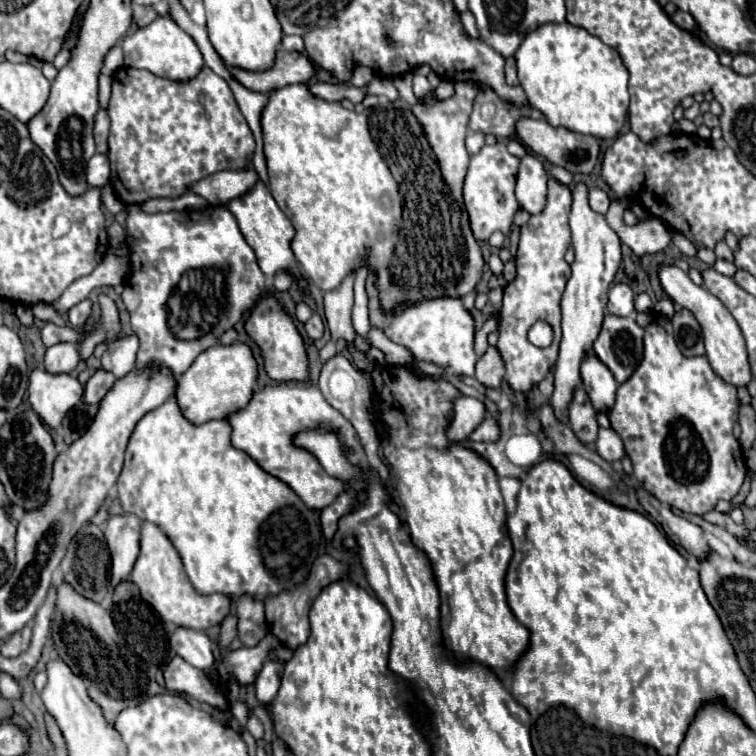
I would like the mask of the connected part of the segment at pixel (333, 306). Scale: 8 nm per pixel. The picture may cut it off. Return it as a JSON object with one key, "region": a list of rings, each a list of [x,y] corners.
{"region":[[[349,274],[339,288],[329,290],[325,294],[325,320],[331,332],[331,338],[335,336],[335,342],[339,338],[353,342],[355,330],[351,326],[351,308],[353,308],[353,278],[355,274]]]}

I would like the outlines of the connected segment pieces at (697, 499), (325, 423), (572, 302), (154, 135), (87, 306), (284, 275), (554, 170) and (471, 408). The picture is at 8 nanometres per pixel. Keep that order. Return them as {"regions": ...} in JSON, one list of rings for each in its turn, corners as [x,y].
{"regions":[[[[641,312],[637,314],[637,324],[645,330],[643,360],[631,378],[617,388],[615,404],[609,410],[611,428],[621,436],[625,452],[633,462],[633,476],[647,492],[655,494],[671,508],[701,516],[713,510],[719,500],[731,500],[739,492],[747,474],[741,446],[733,436],[733,424],[737,422],[739,410],[737,388],[717,376],[705,356],[683,356],[669,328],[671,322],[665,316],[657,312]]],[[[277,384],[277,386],[257,388],[249,404],[233,412],[227,418],[227,422],[231,424],[231,444],[237,450],[249,454],[267,474],[285,482],[309,508],[315,510],[323,510],[325,506],[329,506],[345,490],[347,484],[327,476],[311,452],[297,448],[293,444],[293,436],[301,430],[309,430],[317,426],[331,430],[337,428],[341,442],[349,450],[349,460],[353,464],[361,464],[365,460],[363,446],[359,444],[359,438],[355,436],[355,428],[351,428],[351,422],[343,418],[343,414],[337,412],[333,406],[329,406],[323,394],[319,392],[319,388],[311,384],[307,386]]],[[[585,182],[575,184],[571,190],[573,194],[573,204],[571,204],[571,216],[569,216],[569,226],[573,234],[573,248],[575,248],[575,262],[571,264],[571,278],[567,282],[563,300],[561,300],[561,312],[563,312],[563,340],[559,348],[559,358],[557,358],[557,368],[555,368],[555,390],[551,396],[551,404],[555,408],[557,418],[565,420],[563,412],[567,412],[567,406],[571,402],[571,396],[575,388],[581,382],[579,366],[585,356],[585,352],[591,350],[593,340],[597,338],[601,330],[601,322],[605,316],[605,306],[607,306],[607,292],[609,284],[615,278],[615,272],[621,262],[621,242],[615,230],[607,224],[603,214],[597,214],[589,206],[589,190]]],[[[203,66],[201,72],[187,80],[175,82],[151,74],[149,70],[119,68],[113,74],[113,90],[107,106],[111,120],[109,152],[111,162],[111,186],[125,204],[143,204],[149,198],[177,198],[187,192],[189,184],[217,172],[217,170],[241,170],[251,162],[255,140],[239,112],[229,84]]],[[[83,300],[83,302],[79,302],[75,308],[71,308],[71,310],[67,312],[69,324],[75,326],[75,328],[81,328],[81,326],[87,322],[89,314],[91,314],[91,302],[89,302],[89,300]]],[[[287,270],[275,274],[275,284],[273,284],[273,286],[275,286],[277,292],[285,292],[285,290],[289,290],[291,284],[293,284],[293,276],[291,276]]],[[[549,164],[549,172],[551,172],[553,178],[557,178],[557,180],[559,180],[561,184],[565,184],[565,186],[569,186],[569,184],[573,182],[573,174],[567,172],[565,168],[559,168],[559,166],[555,166],[555,164]]],[[[461,396],[455,400],[455,418],[447,430],[449,440],[465,440],[485,418],[485,404],[477,398]]]]}

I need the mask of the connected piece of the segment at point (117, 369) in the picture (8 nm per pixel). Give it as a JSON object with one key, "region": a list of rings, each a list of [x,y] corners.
{"region":[[[135,334],[109,340],[107,350],[101,356],[101,370],[111,372],[115,378],[123,378],[135,368],[135,354],[138,349],[139,340]]]}

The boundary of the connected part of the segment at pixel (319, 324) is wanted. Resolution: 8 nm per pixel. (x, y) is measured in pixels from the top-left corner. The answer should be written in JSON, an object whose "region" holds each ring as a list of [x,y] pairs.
{"region":[[[313,314],[311,320],[305,322],[305,330],[307,330],[307,334],[309,334],[311,338],[321,338],[323,332],[325,332],[325,324],[323,324],[321,316],[319,316],[319,314]]]}

